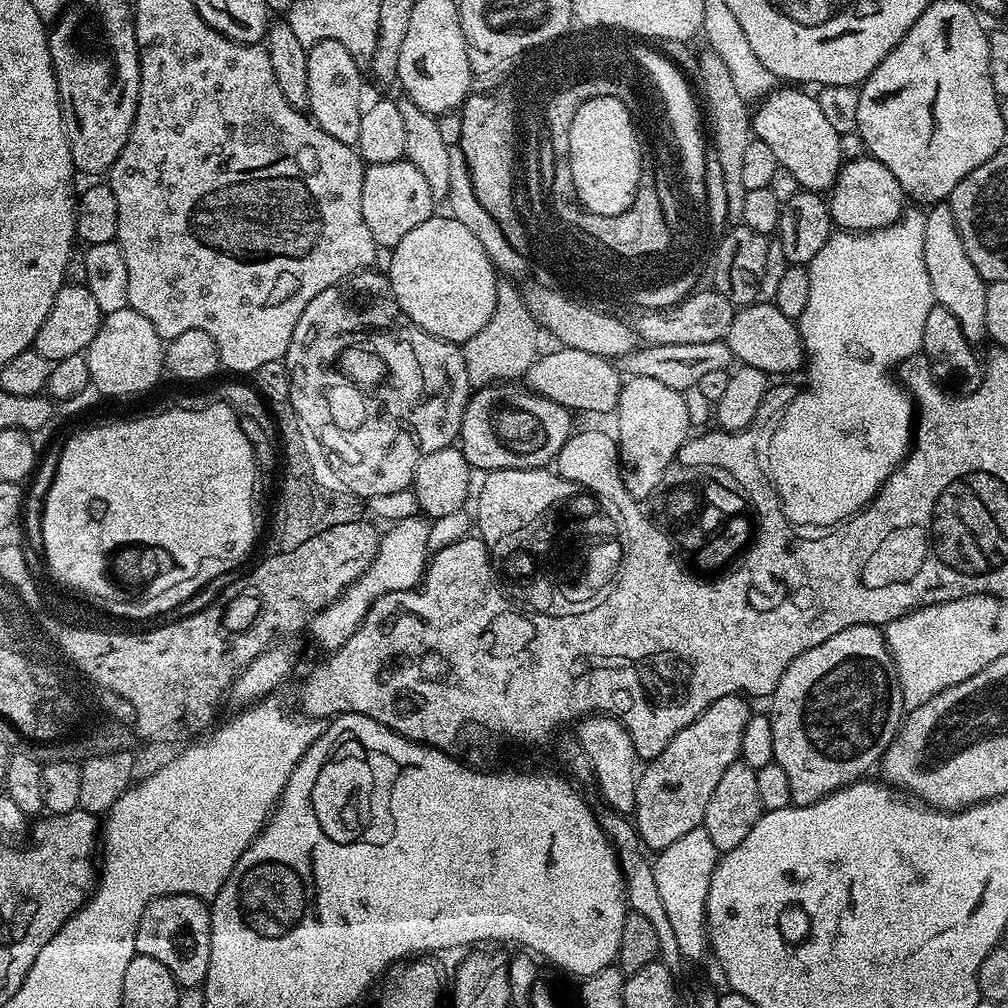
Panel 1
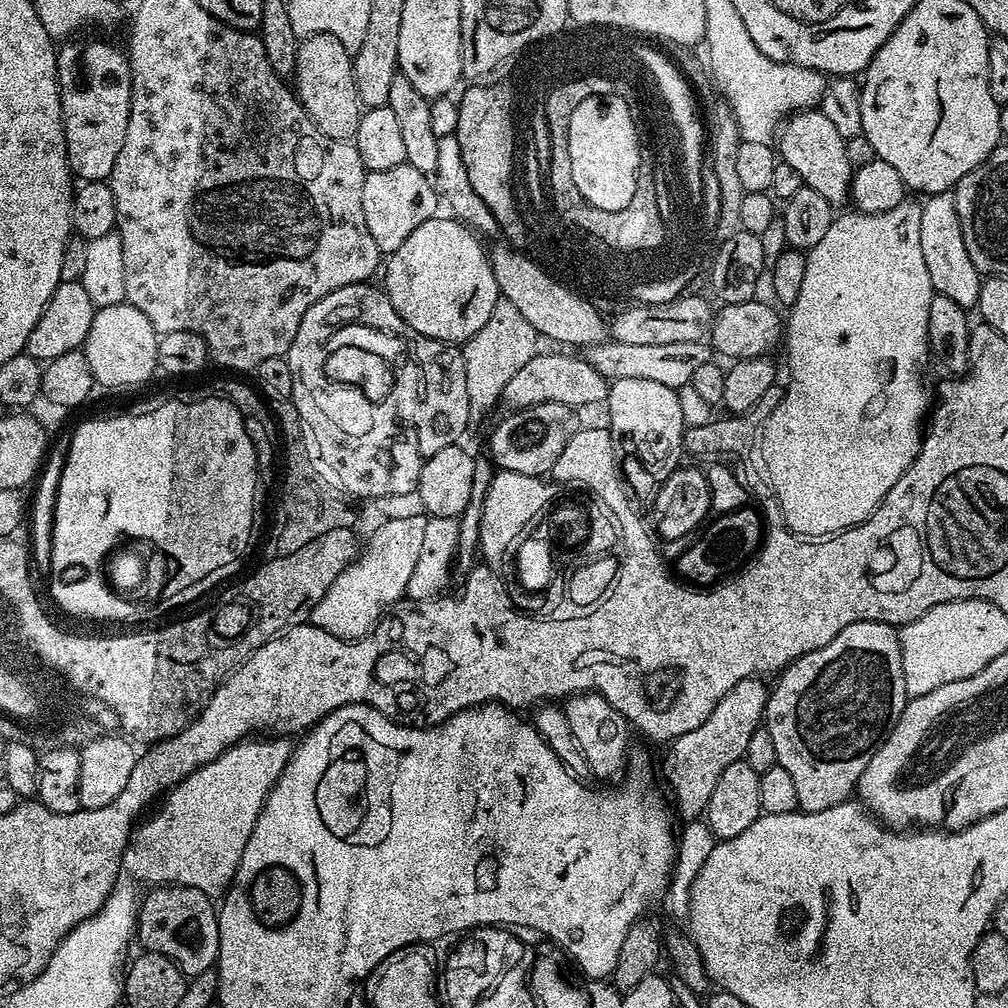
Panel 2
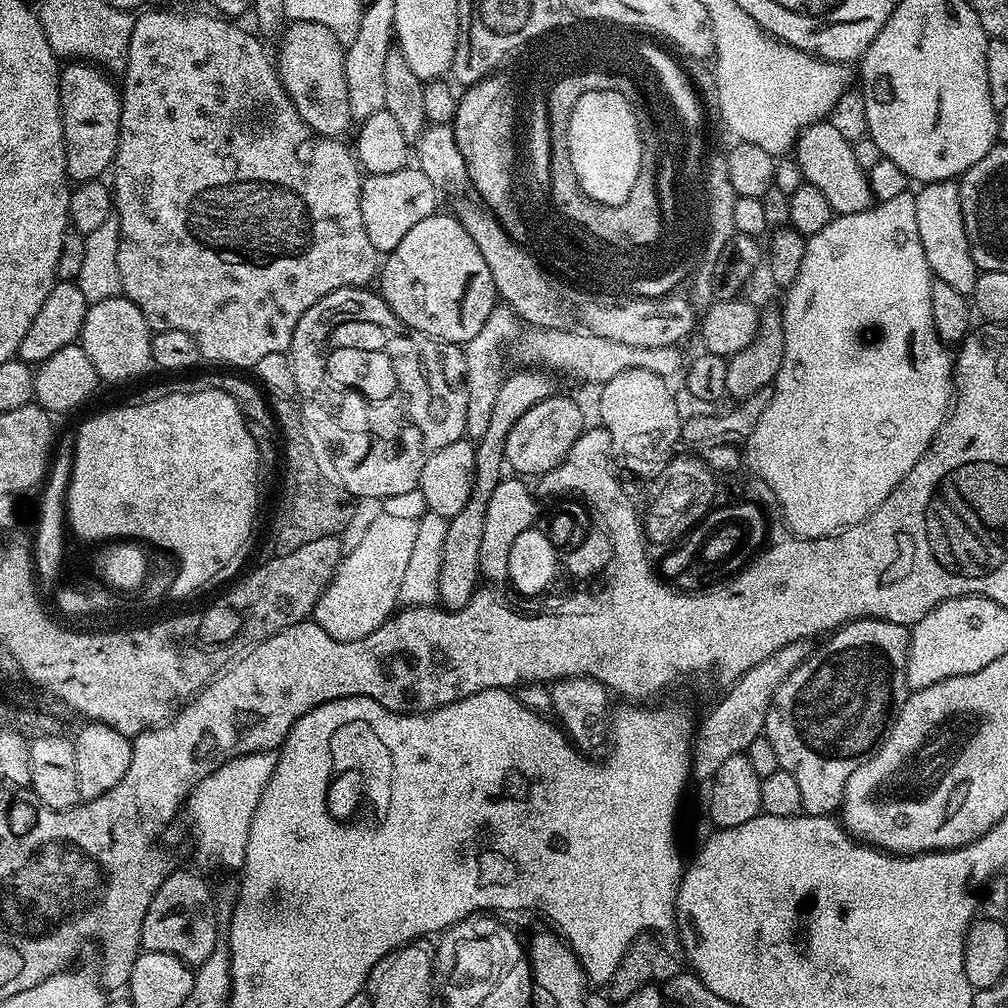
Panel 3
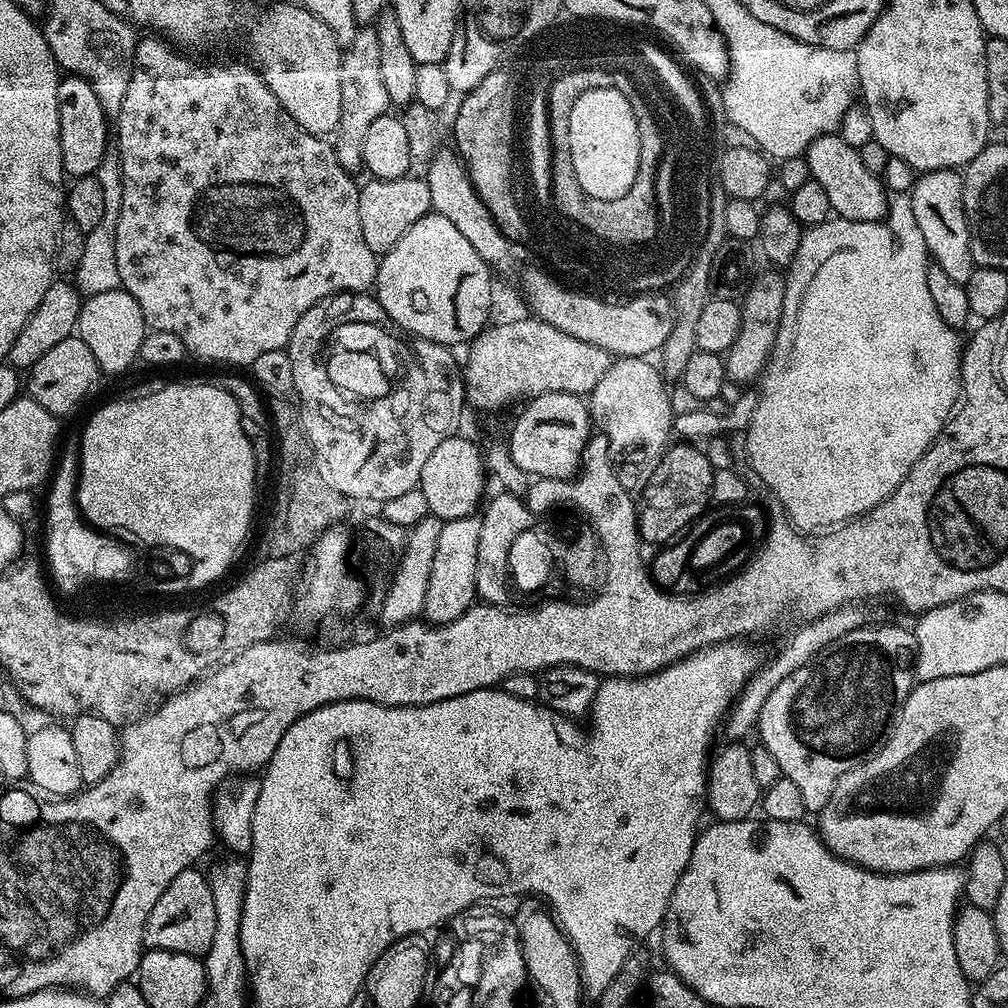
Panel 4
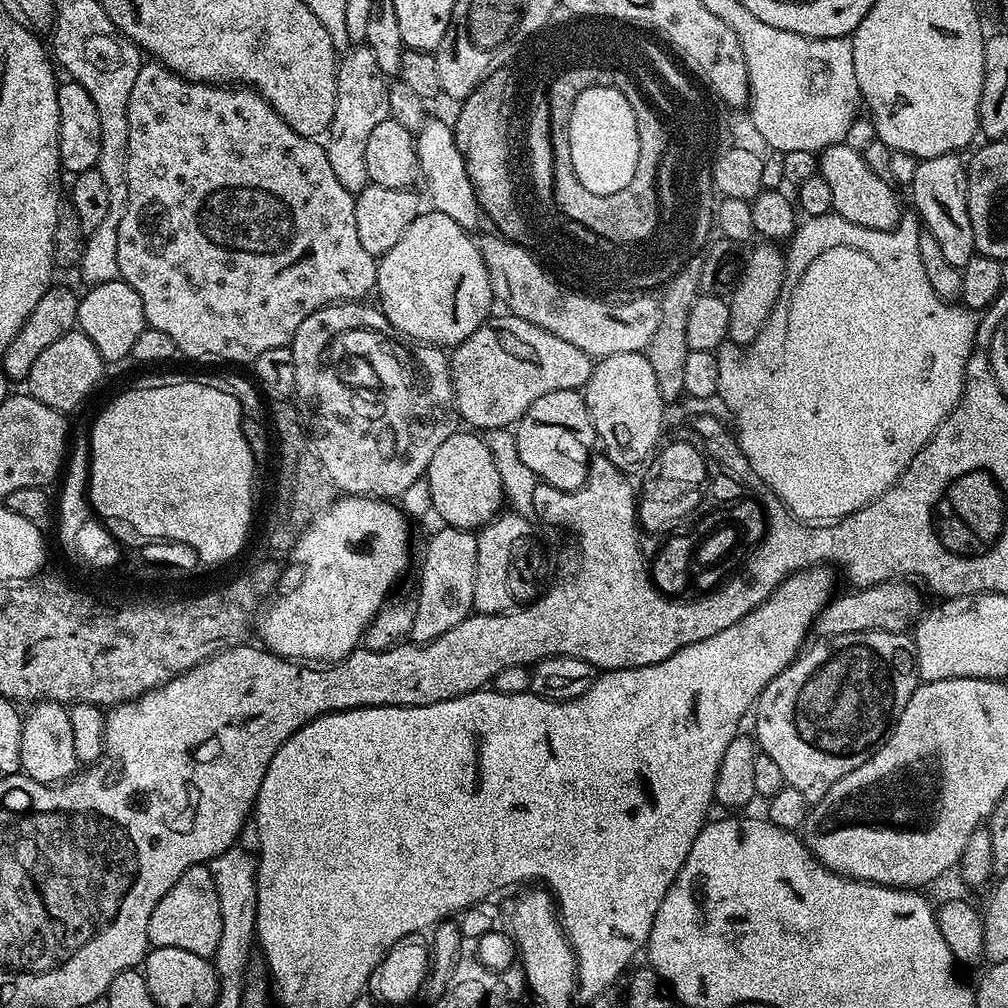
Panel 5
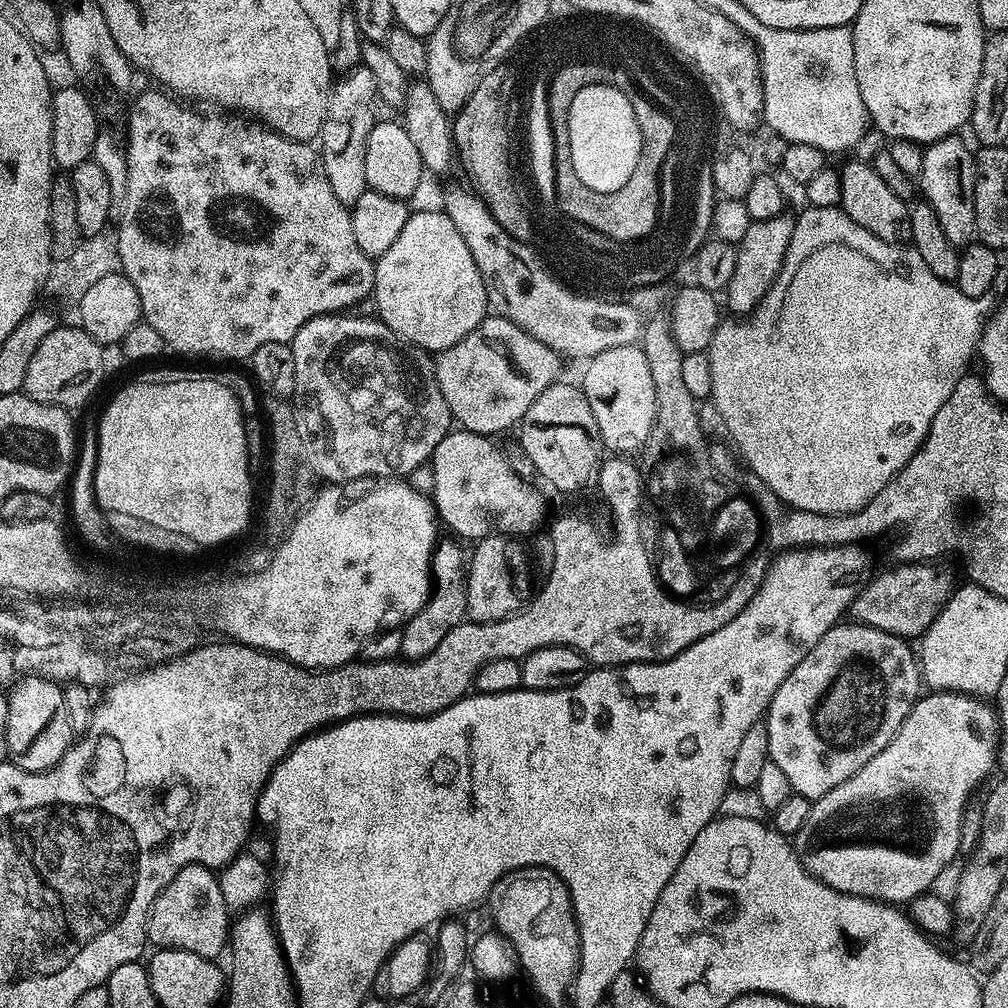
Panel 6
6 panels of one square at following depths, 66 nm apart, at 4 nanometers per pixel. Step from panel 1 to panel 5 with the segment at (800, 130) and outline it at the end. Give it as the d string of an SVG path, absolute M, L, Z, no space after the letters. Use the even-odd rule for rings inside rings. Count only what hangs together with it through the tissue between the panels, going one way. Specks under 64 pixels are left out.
M846 143L825 148L818 156L818 174L826 178L830 185L834 198L832 212L846 218L846 222L854 222L854 226L866 226L870 230L883 232L891 232L900 225L902 209L896 201L897 189L885 177L870 170L864 161L863 152L852 149Z

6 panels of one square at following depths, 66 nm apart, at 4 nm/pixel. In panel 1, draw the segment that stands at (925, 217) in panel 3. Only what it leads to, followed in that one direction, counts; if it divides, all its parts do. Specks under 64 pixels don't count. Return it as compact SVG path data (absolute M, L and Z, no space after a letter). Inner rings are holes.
M951 203L933 204L926 212L926 242L922 245L926 258L926 274L930 274L932 299L940 304L954 318L958 318L958 326L962 326L962 334L973 344L979 345L987 337L986 330L986 290L988 284L974 270L974 262L962 247L962 234L958 234L958 226L954 222Z

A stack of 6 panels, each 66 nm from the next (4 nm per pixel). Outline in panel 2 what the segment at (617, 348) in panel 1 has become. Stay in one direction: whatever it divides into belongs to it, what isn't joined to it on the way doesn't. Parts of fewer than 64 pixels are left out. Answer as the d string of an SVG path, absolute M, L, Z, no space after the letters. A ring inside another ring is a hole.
M500 242L496 249L491 249L490 259L501 296L514 304L515 309L543 339L545 336L546 339L557 340L560 344L573 344L576 347L573 349L576 350L604 343L606 328L600 325L600 320L592 308L564 291L564 287L554 278L548 277L546 270L540 268L531 257L509 247L507 243Z

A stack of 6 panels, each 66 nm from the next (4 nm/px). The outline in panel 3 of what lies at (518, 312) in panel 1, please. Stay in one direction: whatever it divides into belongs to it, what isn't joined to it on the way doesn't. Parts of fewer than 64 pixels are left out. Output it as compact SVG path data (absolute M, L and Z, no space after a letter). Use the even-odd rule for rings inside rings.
M498 304L491 312L482 329L468 340L464 346L464 375L467 378L467 406L465 435L472 441L480 440L486 434L491 419L491 407L495 403L500 384L504 377L504 354L502 348L508 347L519 337L520 320L507 305Z

